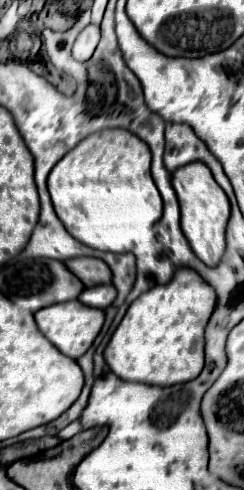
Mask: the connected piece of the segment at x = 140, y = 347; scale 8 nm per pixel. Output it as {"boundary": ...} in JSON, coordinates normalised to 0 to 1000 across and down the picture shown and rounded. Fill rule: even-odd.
{"boundary":[[[721,551],[689,580],[639,584],[541,616],[426,714],[434,743],[516,780],[656,792],[779,780],[836,751],[836,669],[877,624],[877,592],[795,551]]]}

